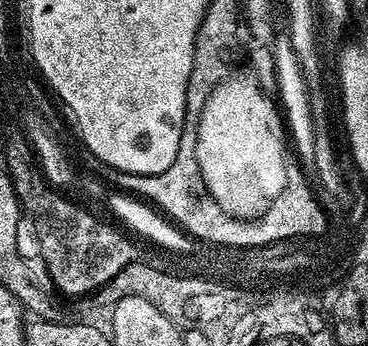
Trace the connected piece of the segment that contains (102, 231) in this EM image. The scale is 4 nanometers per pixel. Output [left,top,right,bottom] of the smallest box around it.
[17,193,141,298]

